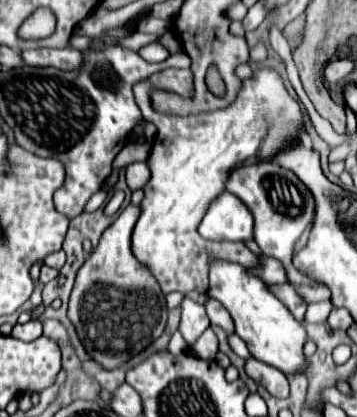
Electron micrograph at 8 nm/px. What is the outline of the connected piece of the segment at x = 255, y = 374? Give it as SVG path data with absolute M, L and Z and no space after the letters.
M249 358L247 360L245 370L247 370L247 374L253 380L261 382L273 396L277 396L277 398L289 398L289 384L287 382L281 382L281 372L279 370L271 368L267 364L261 364L255 358Z

